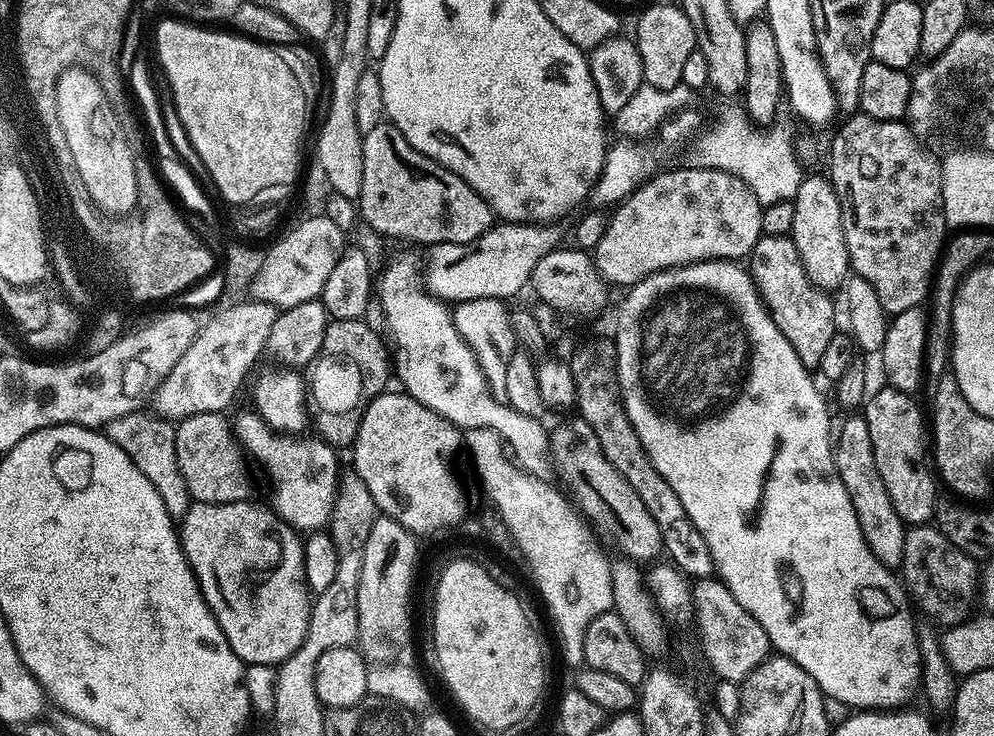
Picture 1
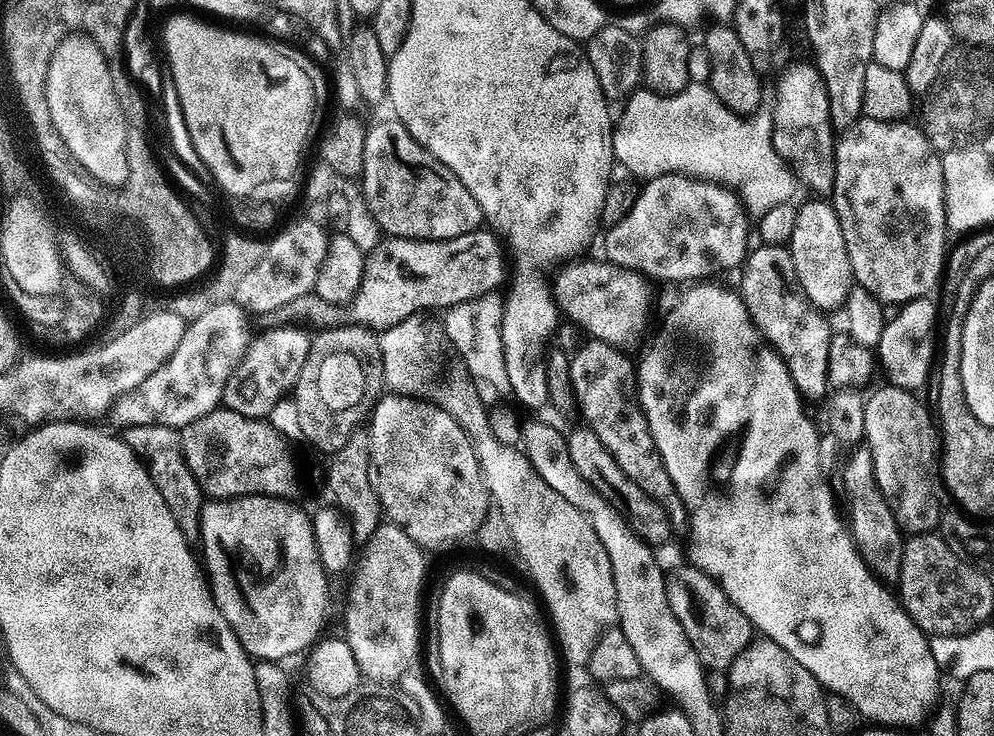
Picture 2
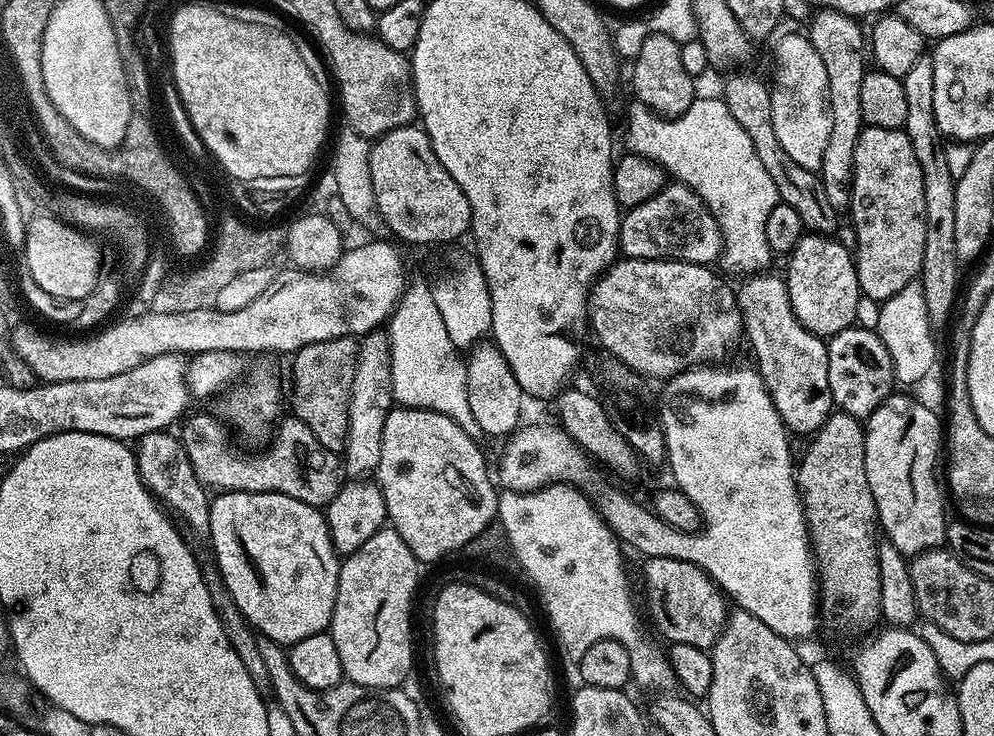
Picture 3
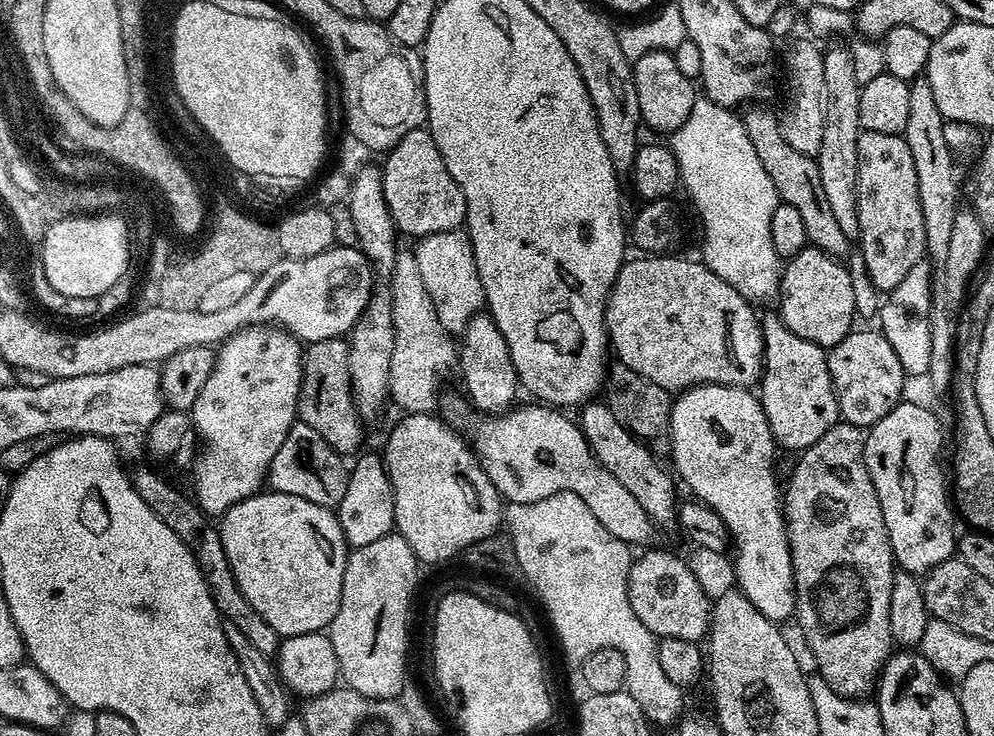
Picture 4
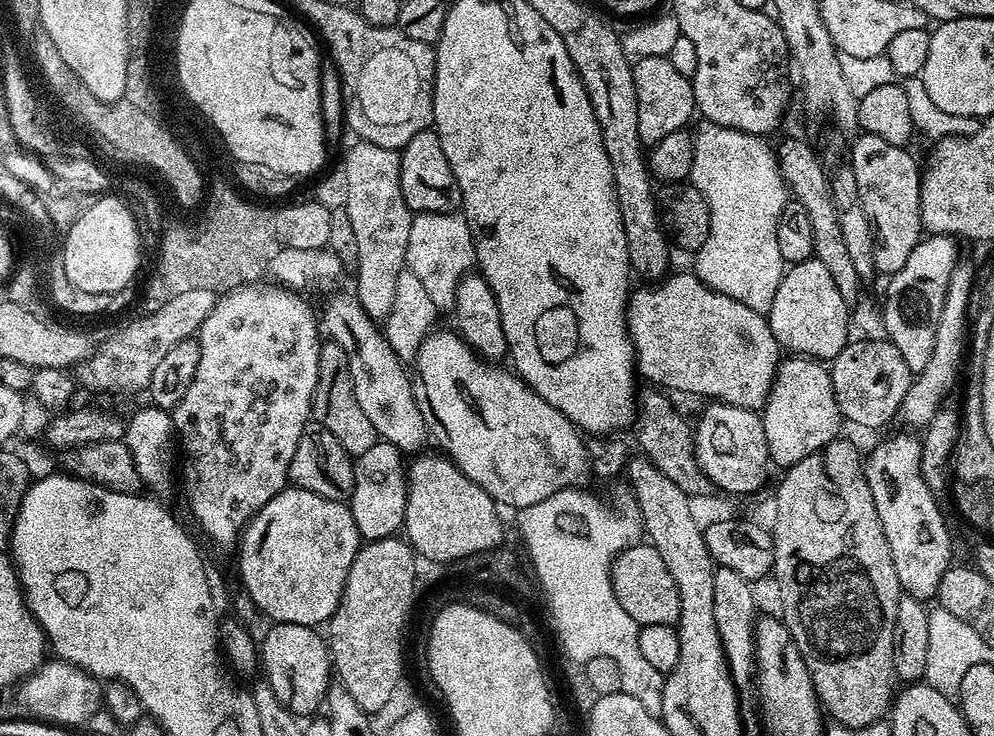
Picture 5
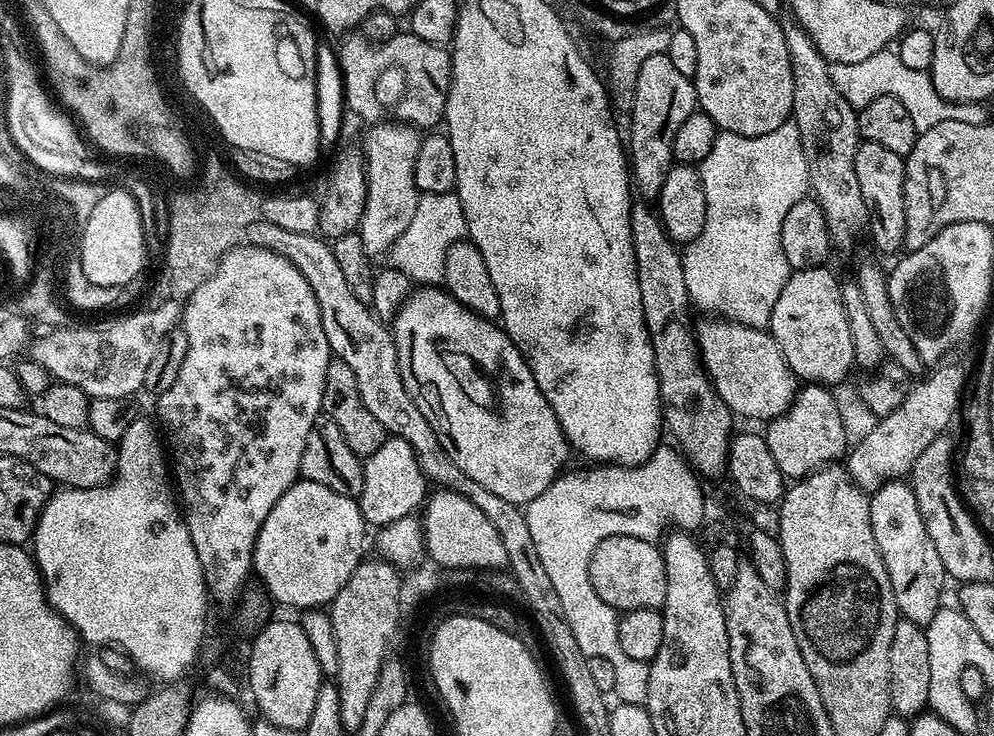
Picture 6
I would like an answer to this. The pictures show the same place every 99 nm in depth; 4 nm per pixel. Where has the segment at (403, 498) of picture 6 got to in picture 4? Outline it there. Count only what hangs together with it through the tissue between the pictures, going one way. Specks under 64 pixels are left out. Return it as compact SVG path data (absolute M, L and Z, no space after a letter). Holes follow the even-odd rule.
M379 455L355 457L348 473L346 495L338 506L338 515L344 541L349 549L361 548L369 542L378 542L378 538L389 535L395 529L394 518L394 486L388 477L388 469Z

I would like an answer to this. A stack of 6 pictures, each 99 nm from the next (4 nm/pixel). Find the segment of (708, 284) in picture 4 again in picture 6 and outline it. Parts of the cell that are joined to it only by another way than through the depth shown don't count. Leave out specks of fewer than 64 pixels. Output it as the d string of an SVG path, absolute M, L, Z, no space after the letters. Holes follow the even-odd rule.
M704 318L694 331L708 381L733 417L749 416L767 422L792 405L798 391L798 377L790 370L786 358L782 358L782 350L778 350L778 342L774 342L771 332L723 318Z

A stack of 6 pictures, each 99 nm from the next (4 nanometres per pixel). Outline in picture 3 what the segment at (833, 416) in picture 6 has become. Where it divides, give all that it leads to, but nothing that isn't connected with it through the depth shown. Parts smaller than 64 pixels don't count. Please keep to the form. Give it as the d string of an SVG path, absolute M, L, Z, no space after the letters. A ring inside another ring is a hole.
M765 270L749 275L738 284L736 300L740 303L740 316L744 320L743 335L748 336L748 344L756 355L755 367L764 380L766 390L787 426L789 433L808 432L814 434L832 415L834 405L830 394L830 378L826 378L826 362L828 361L828 346L821 337L815 336L798 322L794 310L790 306L790 294L785 277L771 276L771 271Z

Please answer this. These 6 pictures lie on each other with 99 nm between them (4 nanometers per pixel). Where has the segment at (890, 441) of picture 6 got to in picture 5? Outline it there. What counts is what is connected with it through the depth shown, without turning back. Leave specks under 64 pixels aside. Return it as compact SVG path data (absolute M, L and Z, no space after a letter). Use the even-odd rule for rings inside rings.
M961 259L954 274L950 274L950 286L946 286L946 302L942 302L942 318L938 318L938 330L934 334L934 350L930 350L930 362L923 372L913 379L904 399L902 420L908 424L926 426L935 418L945 403L944 395L956 384L956 375L961 375L966 360L966 349L970 344L970 308L972 283L976 280L976 268L970 261Z

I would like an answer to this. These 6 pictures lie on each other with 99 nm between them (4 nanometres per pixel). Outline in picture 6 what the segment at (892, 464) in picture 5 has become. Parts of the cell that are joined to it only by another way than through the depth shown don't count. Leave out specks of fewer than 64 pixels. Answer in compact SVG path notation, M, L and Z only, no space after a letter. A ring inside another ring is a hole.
M903 479L888 480L880 488L871 493L868 501L870 506L870 526L874 530L874 542L878 546L878 554L882 554L882 562L886 566L886 574L890 574L890 586L894 590L894 602L898 606L903 619L921 626L927 626L930 618L941 608L940 595L946 583L942 559L938 558L934 542L927 533L926 522L919 513L918 502L915 501L914 490Z

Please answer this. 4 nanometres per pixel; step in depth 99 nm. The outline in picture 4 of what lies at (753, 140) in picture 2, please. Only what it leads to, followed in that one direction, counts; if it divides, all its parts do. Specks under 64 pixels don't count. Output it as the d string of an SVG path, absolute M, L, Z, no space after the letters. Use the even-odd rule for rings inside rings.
M701 99L694 107L690 118L671 137L670 147L678 162L680 182L683 191L692 195L692 204L700 211L700 220L704 223L704 256L702 262L722 282L730 282L738 294L753 302L768 300L780 291L782 261L774 250L774 241L770 238L770 218L781 203L770 174L758 162L758 153L754 151L754 142L746 138L744 121L735 111L718 106L713 100Z

